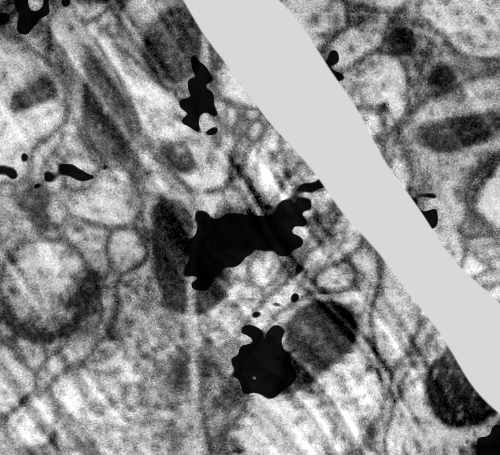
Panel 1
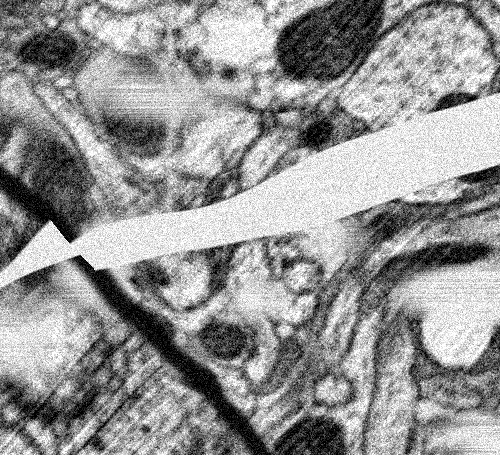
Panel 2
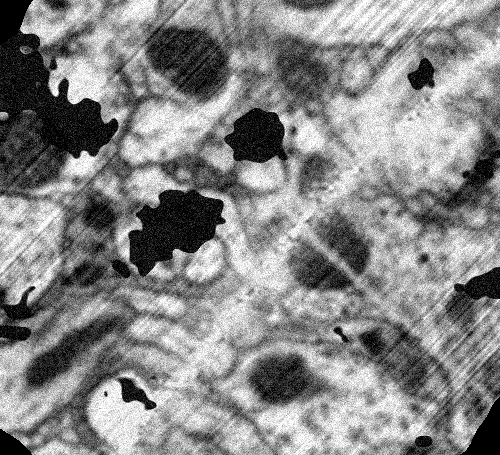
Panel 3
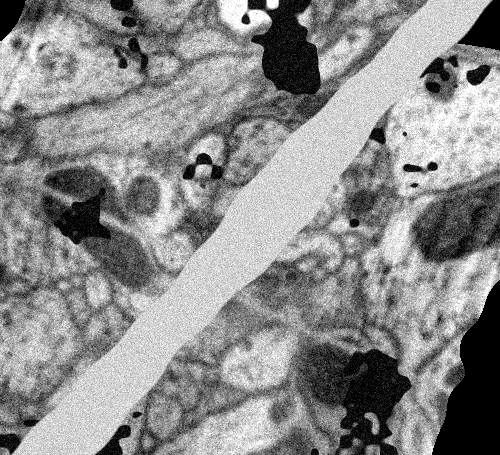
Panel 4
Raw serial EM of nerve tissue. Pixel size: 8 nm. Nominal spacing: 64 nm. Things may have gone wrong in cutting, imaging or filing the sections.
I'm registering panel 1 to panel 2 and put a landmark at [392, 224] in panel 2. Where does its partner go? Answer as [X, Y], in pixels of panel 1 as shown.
[451, 81]

